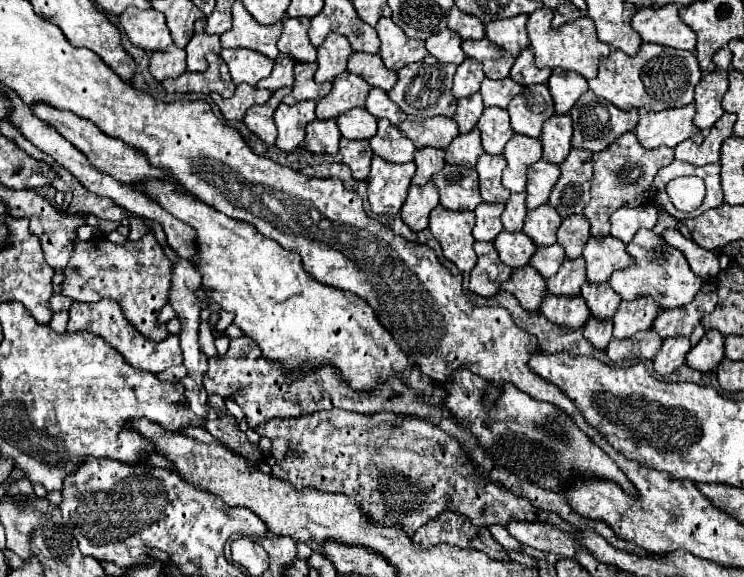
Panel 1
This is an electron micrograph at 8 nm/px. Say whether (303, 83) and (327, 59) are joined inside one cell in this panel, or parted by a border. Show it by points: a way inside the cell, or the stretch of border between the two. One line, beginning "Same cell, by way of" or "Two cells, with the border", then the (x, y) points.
Two cells, with the border (316, 62), (317, 71), (314, 75), (316, 83), (325, 84), (325, 82), (331, 82)

